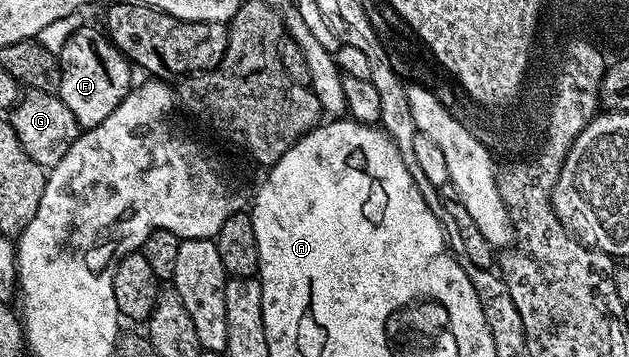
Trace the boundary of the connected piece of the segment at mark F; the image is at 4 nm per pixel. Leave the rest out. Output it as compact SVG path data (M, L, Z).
M82 24L63 44L59 61L61 63L61 88L59 97L67 108L71 108L71 116L75 116L78 127L88 128L97 126L119 104L131 89L129 82L129 70L131 63L125 55L117 51L116 46L109 41L108 37L100 29L92 30L88 24Z

